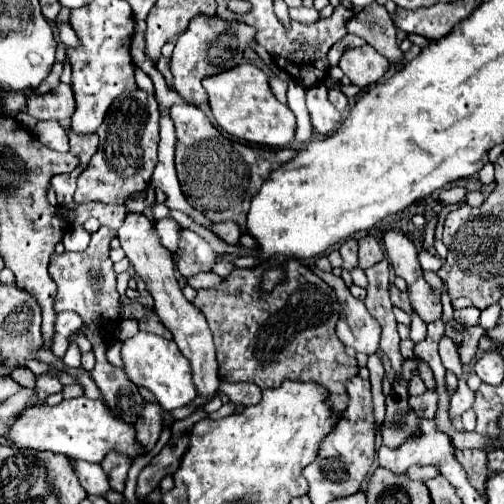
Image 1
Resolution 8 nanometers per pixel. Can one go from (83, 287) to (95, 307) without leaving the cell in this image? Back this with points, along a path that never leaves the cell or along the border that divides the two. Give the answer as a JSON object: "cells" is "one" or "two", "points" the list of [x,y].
{"cells":"one","points":[[90,298]]}

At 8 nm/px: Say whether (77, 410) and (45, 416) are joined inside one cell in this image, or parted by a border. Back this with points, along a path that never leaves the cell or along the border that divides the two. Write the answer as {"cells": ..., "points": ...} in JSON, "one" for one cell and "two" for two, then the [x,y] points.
{"cells":"one","points":[[68,423]]}

